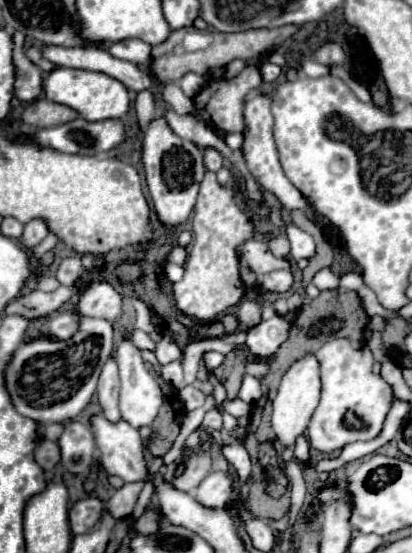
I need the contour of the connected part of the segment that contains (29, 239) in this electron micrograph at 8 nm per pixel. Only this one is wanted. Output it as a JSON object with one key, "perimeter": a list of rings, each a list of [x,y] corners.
{"perimeter":[[[31,220],[27,222],[27,226],[23,228],[23,234],[21,234],[21,242],[25,248],[35,248],[45,236],[47,236],[47,226],[43,220]]]}

